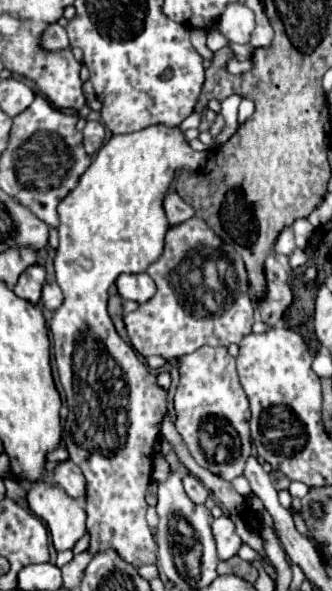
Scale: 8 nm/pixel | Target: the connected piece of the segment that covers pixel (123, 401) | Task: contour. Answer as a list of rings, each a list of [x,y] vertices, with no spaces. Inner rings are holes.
[[[150,125],[136,133],[112,135],[108,143],[92,159],[92,165],[80,177],[74,191],[70,191],[58,205],[60,215],[60,247],[56,251],[54,269],[56,283],[64,293],[64,303],[54,311],[50,331],[54,335],[54,355],[58,365],[60,383],[68,401],[68,417],[64,427],[64,443],[70,459],[84,471],[88,495],[86,495],[86,527],[92,535],[90,551],[102,551],[112,545],[120,557],[134,567],[156,563],[156,541],[146,523],[146,489],[152,475],[154,441],[160,433],[162,417],[166,413],[166,393],[156,385],[156,375],[148,373],[148,367],[138,359],[136,351],[120,339],[112,319],[106,311],[108,287],[122,273],[142,273],[162,255],[164,235],[168,221],[164,215],[164,197],[170,189],[176,169],[180,167],[204,167],[208,153],[196,153],[186,141],[180,127]],[[78,259],[88,259],[90,269],[84,269]],[[110,355],[112,359],[98,359]]]

